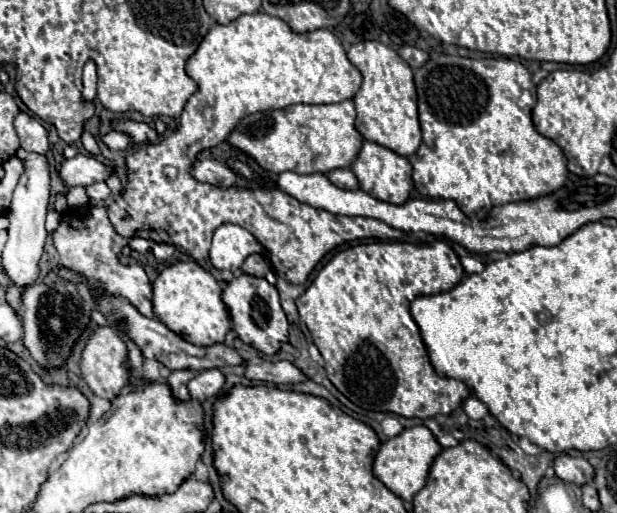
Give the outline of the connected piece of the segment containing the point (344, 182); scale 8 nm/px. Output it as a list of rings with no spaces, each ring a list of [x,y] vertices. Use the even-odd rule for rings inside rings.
[[[336,168],[326,172],[326,178],[330,178],[330,182],[334,182],[334,186],[342,186],[346,190],[356,190],[358,188],[358,180],[352,174],[350,168]]]

